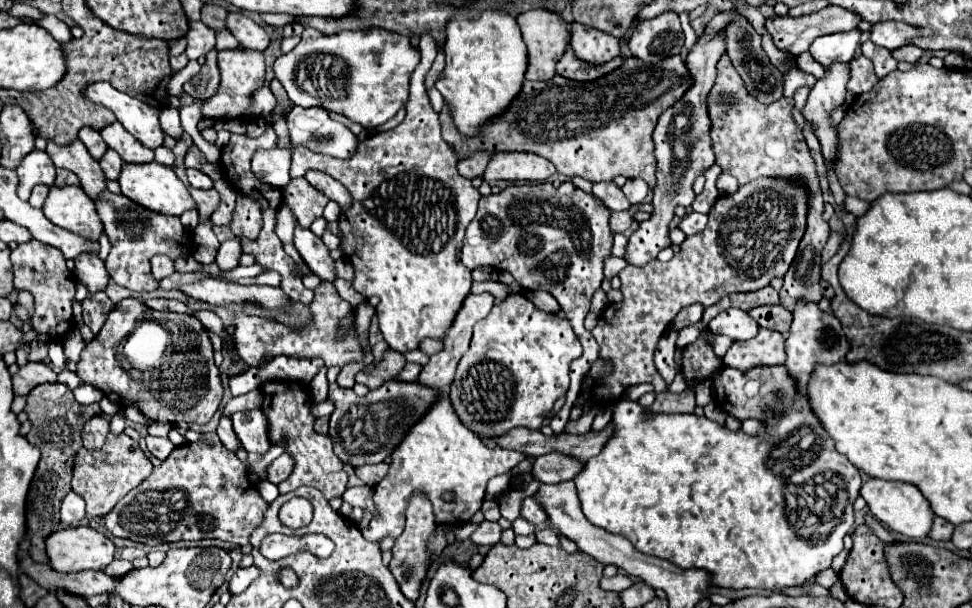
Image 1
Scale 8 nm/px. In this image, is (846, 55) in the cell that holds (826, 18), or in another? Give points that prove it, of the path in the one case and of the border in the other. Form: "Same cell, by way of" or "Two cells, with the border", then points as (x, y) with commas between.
Two cells, with the border (808, 52), (811, 43), (813, 43), (815, 39), (818, 39), (823, 35), (844, 33), (847, 31), (852, 31), (854, 28), (857, 28)

